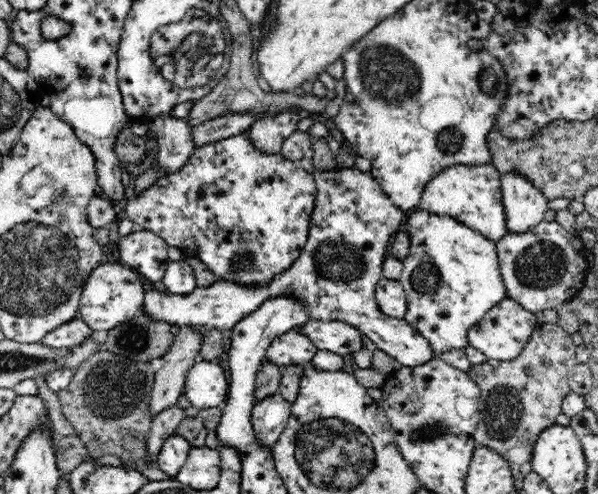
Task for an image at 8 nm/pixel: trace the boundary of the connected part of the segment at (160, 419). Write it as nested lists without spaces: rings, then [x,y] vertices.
[[[175,405],[164,409],[162,413],[158,413],[151,421],[150,435],[146,438],[147,459],[151,463],[156,463],[158,453],[162,449],[164,441],[176,431],[176,427],[180,425],[180,421],[188,417],[184,413],[185,409],[180,409]]]

